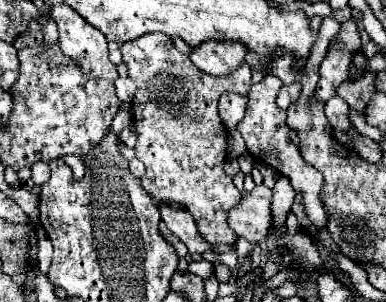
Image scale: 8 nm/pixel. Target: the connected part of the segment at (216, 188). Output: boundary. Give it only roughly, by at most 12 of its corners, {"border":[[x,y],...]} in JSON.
{"border":[[162,34],[120,46],[138,84],[142,188],[234,244],[242,200],[224,172],[226,92],[250,68],[206,76]]}

